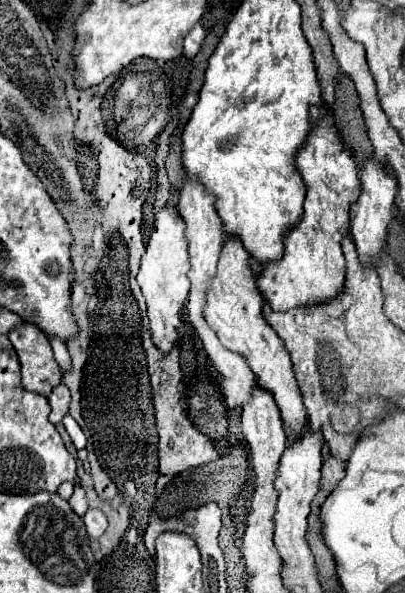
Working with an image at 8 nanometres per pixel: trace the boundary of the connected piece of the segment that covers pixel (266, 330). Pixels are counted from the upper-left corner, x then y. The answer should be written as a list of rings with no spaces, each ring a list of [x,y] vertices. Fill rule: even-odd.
[[[226,237],[222,243],[218,271],[210,279],[206,289],[206,305],[204,305],[204,319],[214,329],[222,345],[230,351],[236,351],[248,359],[250,369],[254,371],[258,385],[268,389],[274,395],[274,401],[282,413],[282,421],[286,427],[288,439],[296,437],[306,421],[306,411],[302,403],[302,395],[298,391],[298,383],[294,379],[290,357],[284,349],[284,343],[276,335],[276,331],[262,319],[260,311],[264,305],[264,297],[258,291],[256,277],[252,271],[254,257],[246,251],[238,237]]]

